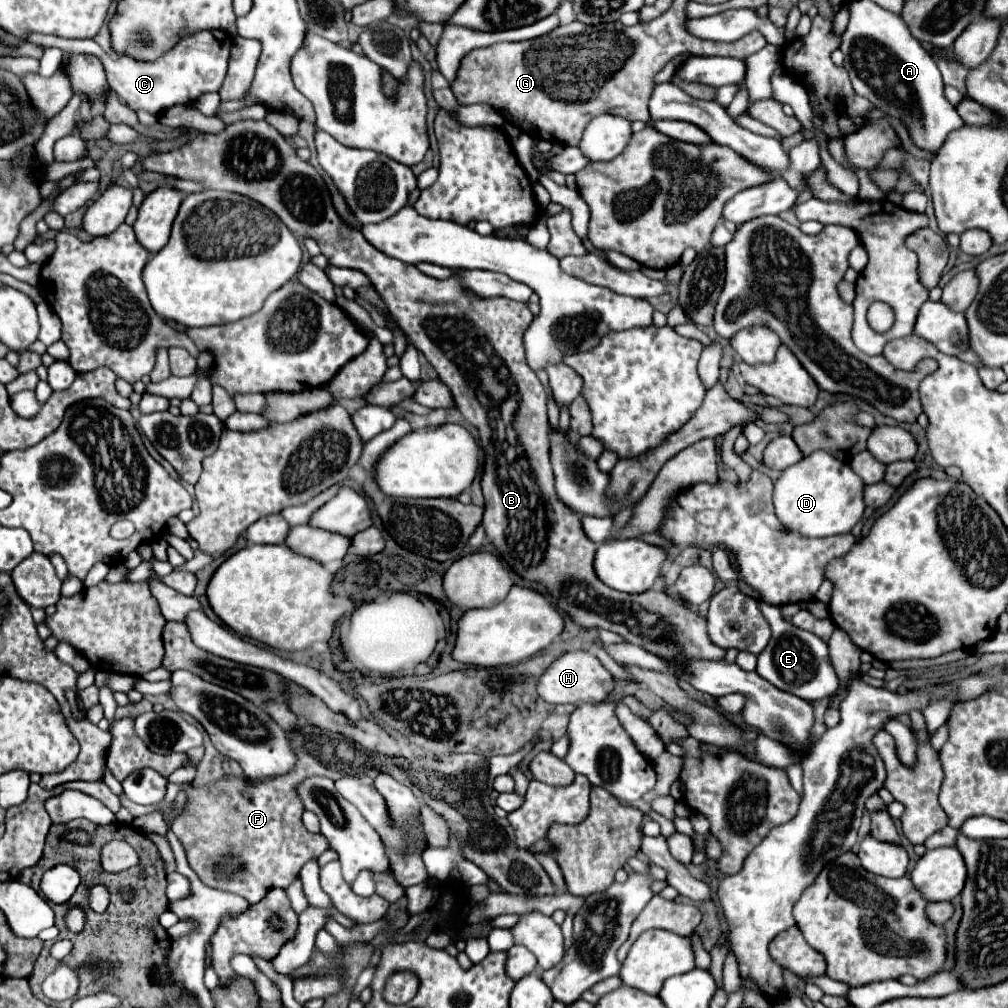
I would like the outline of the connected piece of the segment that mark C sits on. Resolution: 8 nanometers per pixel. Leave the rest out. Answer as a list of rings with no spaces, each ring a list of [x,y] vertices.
[[[214,29],[198,31],[198,33],[182,37],[176,43],[176,47],[168,49],[162,57],[158,57],[154,61],[134,59],[130,55],[110,59],[92,39],[73,40],[53,35],[30,33],[28,34],[28,41],[39,46],[57,47],[64,54],[98,55],[104,63],[110,89],[116,91],[118,97],[124,99],[130,109],[134,109],[134,111],[144,109],[152,115],[158,115],[158,113],[162,113],[162,111],[166,111],[174,105],[194,103],[200,95],[210,93],[210,91],[218,91],[222,81],[224,81],[226,69],[228,69],[228,55],[230,55],[230,47],[232,47],[230,35],[226,35],[224,31],[214,31]]]

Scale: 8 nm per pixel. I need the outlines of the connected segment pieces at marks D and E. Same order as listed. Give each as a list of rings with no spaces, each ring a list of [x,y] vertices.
[[[814,451],[796,465],[788,467],[774,483],[774,509],[776,517],[786,531],[800,533],[802,537],[830,537],[850,533],[860,521],[866,505],[862,501],[862,479],[826,451]]]
[[[758,601],[758,609],[770,623],[772,637],[768,641],[768,647],[758,655],[756,673],[760,677],[768,679],[774,687],[794,693],[808,701],[830,697],[838,689],[838,677],[836,677],[836,671],[834,671],[830,655],[828,655],[828,645],[822,639],[818,639],[814,633],[794,627],[790,621],[786,621],[782,617],[778,605]]]

